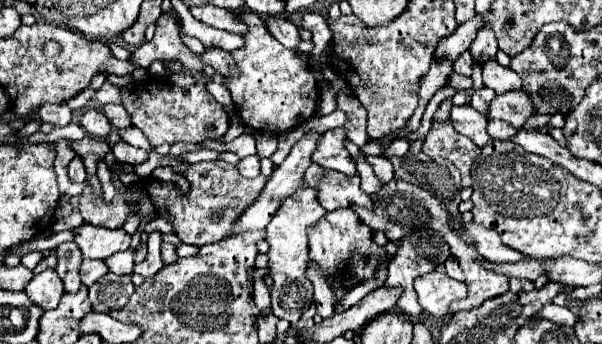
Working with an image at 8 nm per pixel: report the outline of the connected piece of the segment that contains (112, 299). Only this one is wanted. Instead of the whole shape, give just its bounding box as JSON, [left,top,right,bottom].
[89,274,135,312]

